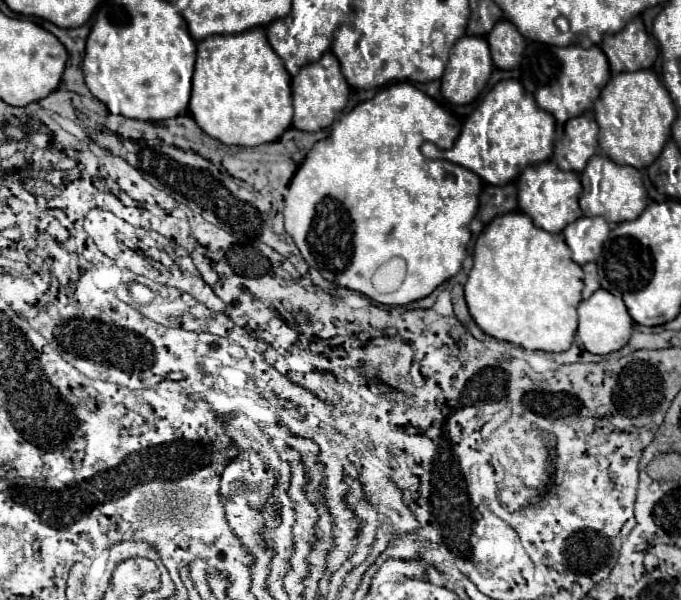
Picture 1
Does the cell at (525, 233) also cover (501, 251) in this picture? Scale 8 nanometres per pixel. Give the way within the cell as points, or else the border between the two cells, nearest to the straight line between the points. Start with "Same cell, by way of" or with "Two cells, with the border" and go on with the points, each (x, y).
Same cell, by way of (513, 242)

